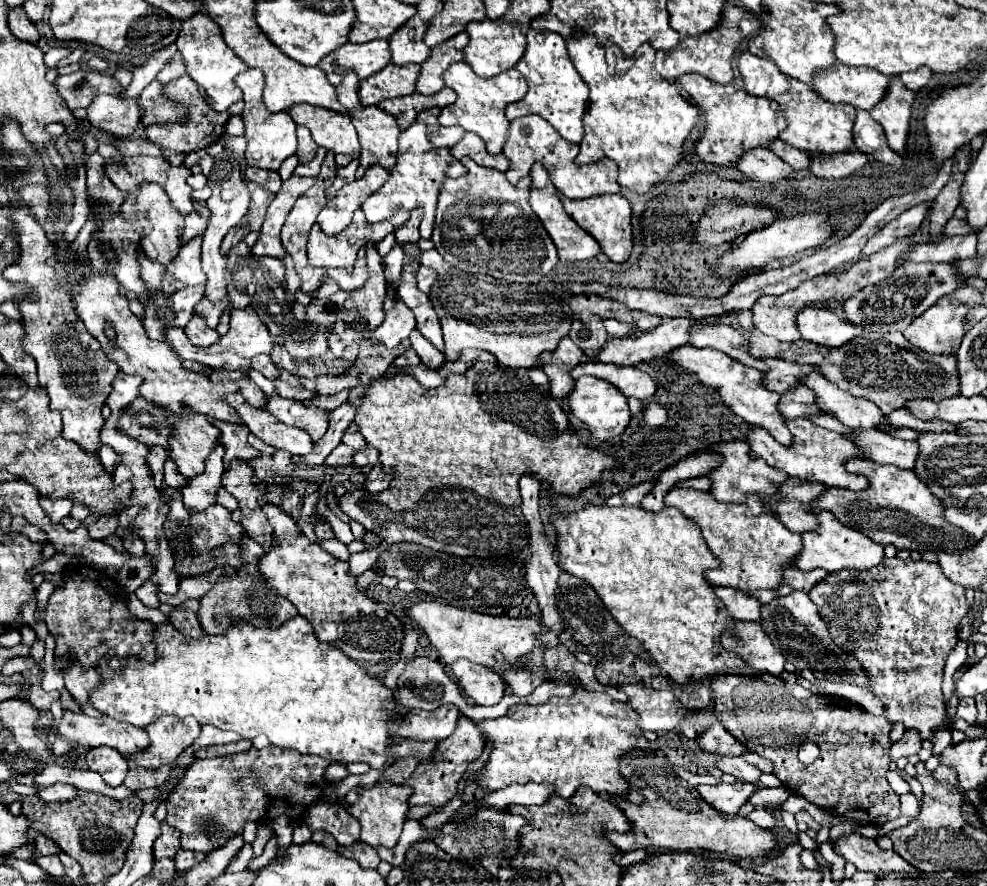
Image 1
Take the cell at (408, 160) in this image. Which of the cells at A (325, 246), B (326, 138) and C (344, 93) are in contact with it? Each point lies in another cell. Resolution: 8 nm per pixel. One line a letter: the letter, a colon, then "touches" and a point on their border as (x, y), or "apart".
A: touches (367, 219)
B: apart
C: touches (397, 151)

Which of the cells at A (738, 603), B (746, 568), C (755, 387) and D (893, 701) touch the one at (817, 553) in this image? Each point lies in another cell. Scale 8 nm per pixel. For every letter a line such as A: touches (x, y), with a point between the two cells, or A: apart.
A: apart
B: touches (802, 550)
C: apart
D: touches (857, 569)

